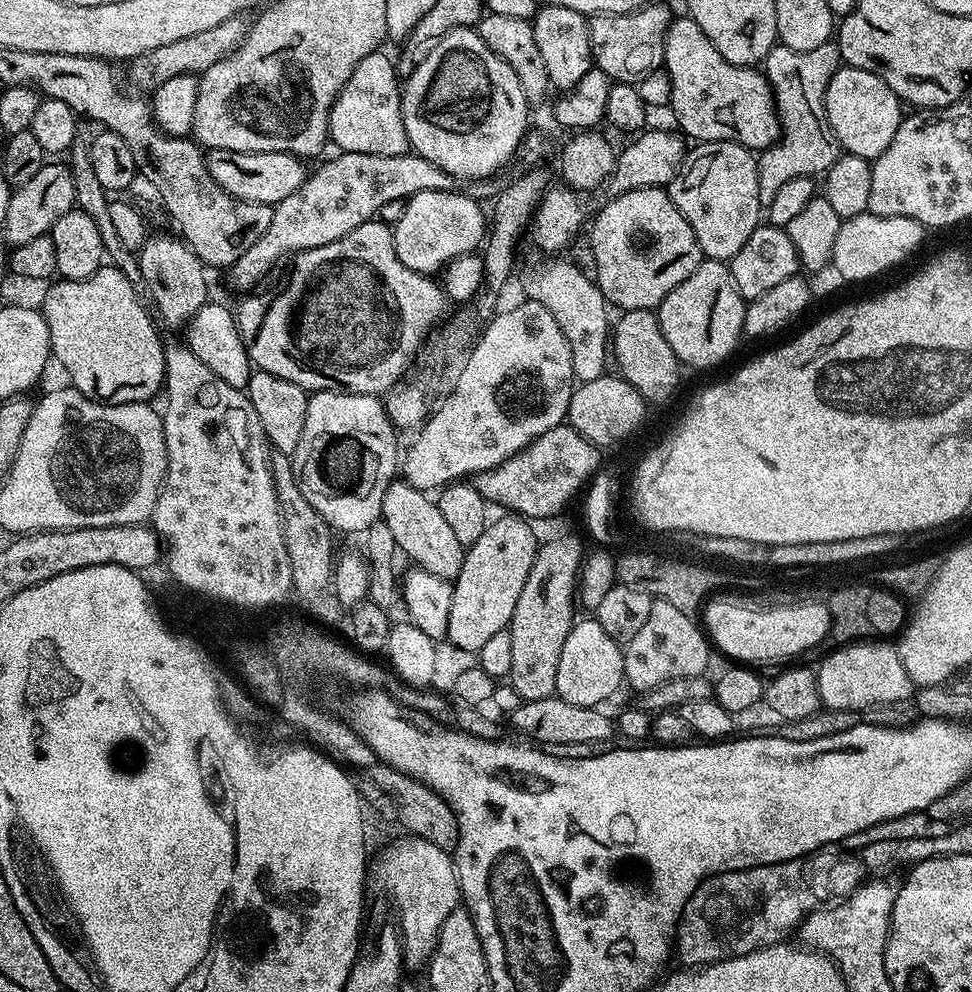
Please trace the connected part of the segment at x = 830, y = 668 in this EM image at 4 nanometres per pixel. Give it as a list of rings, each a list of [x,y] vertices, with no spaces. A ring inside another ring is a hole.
[[[853,642],[843,648],[829,651],[828,657],[815,669],[820,703],[828,710],[850,710],[862,713],[865,708],[876,704],[900,704],[913,695],[914,685],[910,674],[906,674],[906,666],[902,666],[902,658],[895,647],[888,644],[868,644],[872,642]]]

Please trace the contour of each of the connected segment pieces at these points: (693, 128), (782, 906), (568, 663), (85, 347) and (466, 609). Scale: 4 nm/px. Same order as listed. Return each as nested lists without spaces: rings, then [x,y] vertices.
[[[677,16],[668,27],[662,68],[670,78],[670,113],[676,119],[675,127],[689,141],[734,140],[744,148],[761,152],[779,140],[782,131],[780,116],[776,113],[776,101],[772,98],[768,77],[759,67],[743,68],[726,62],[722,54],[718,54],[714,42],[706,38],[698,22],[691,16]]]
[[[809,852],[786,862],[709,876],[690,894],[682,910],[676,926],[675,955],[680,955],[681,965],[707,966],[787,941],[808,913],[856,891],[865,883],[864,874],[866,864]]]
[[[595,618],[577,619],[566,638],[566,646],[562,646],[562,658],[558,658],[555,695],[561,696],[566,702],[574,702],[574,706],[594,708],[603,705],[603,700],[610,699],[619,690],[620,684],[624,683],[624,653],[621,645],[610,638],[606,630],[602,630]]]
[[[101,266],[90,278],[57,279],[44,296],[42,311],[50,330],[52,356],[68,371],[71,387],[102,404],[143,404],[164,387],[164,346],[136,288],[116,268]]]
[[[504,514],[501,520],[493,519],[489,523],[478,542],[467,545],[462,570],[452,586],[454,602],[450,602],[447,643],[476,654],[491,636],[507,629],[536,557],[538,539],[531,526],[519,514]]]

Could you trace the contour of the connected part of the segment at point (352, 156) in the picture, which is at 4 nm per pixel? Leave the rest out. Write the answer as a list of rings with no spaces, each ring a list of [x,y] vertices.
[[[340,152],[336,154],[333,160],[328,160],[321,166],[317,172],[309,171],[305,175],[302,186],[290,194],[290,198],[282,198],[280,204],[272,209],[270,226],[266,226],[266,234],[238,262],[234,262],[232,267],[227,269],[226,276],[234,287],[240,291],[240,294],[248,294],[253,291],[252,288],[287,252],[299,254],[317,248],[326,246],[354,230],[360,224],[379,217],[382,206],[394,199],[407,201],[408,197],[418,194],[422,190],[438,190],[439,192],[450,192],[454,188],[454,177],[446,174],[434,162],[426,162],[426,158],[415,154],[405,154],[403,156],[379,156],[378,154],[362,154],[361,152]]]

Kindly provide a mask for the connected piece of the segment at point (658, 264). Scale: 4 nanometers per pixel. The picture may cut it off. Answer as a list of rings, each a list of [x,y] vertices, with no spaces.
[[[639,188],[613,195],[613,200],[601,210],[592,224],[592,237],[595,261],[598,264],[598,276],[595,284],[600,288],[607,303],[617,304],[620,310],[629,312],[639,308],[659,309],[666,294],[674,290],[694,270],[698,270],[702,253],[698,246],[698,238],[694,238],[694,230],[690,230],[690,222],[682,218],[682,210],[674,206],[664,188]]]

